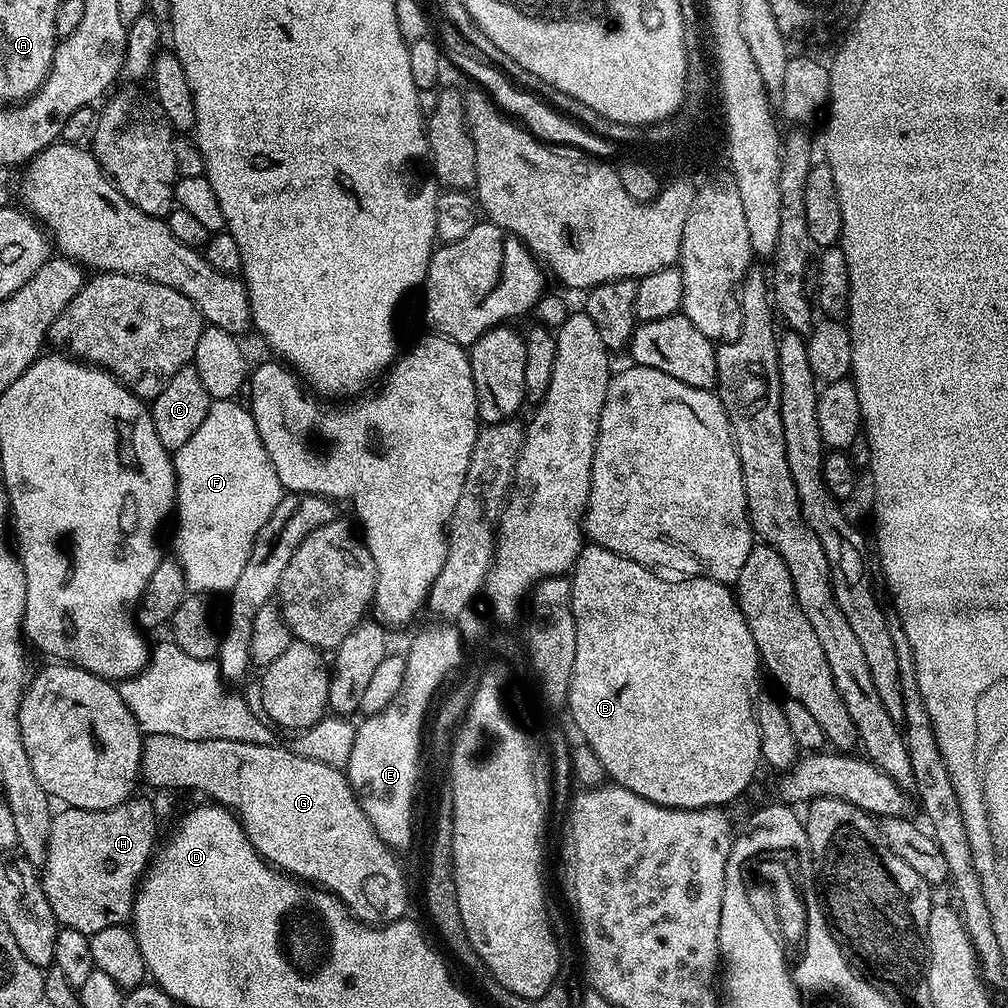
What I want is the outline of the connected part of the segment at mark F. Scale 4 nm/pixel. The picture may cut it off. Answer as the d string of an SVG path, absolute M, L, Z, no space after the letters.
M236 398L213 400L210 410L206 410L206 418L202 418L198 425L198 430L194 430L190 439L174 453L176 533L172 536L172 548L176 551L173 552L174 559L182 566L189 593L192 594L231 592L234 582L238 582L246 566L246 558L250 558L250 550L254 546L258 530L266 526L266 518L274 514L274 506L278 506L278 502L286 494L266 454L266 446L262 446L262 438L258 434L258 426L254 426L251 411L245 405L243 408L240 402Z

